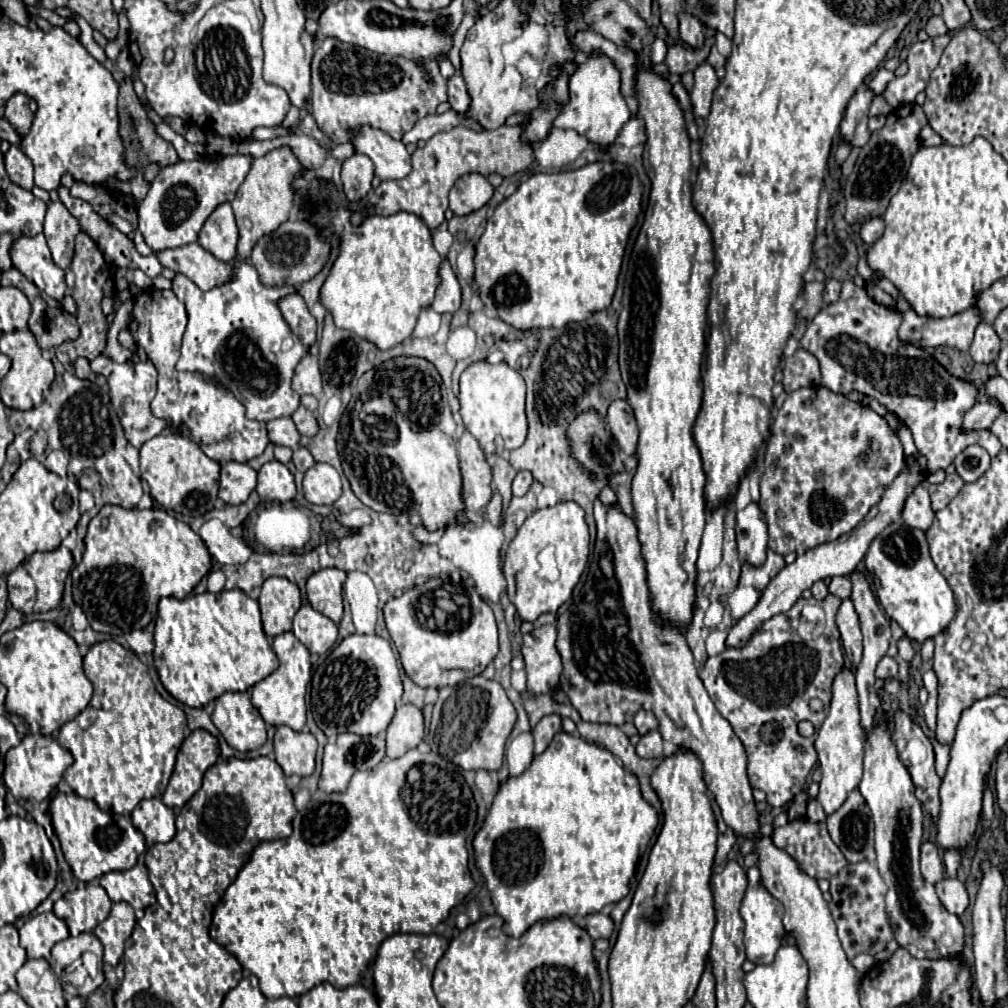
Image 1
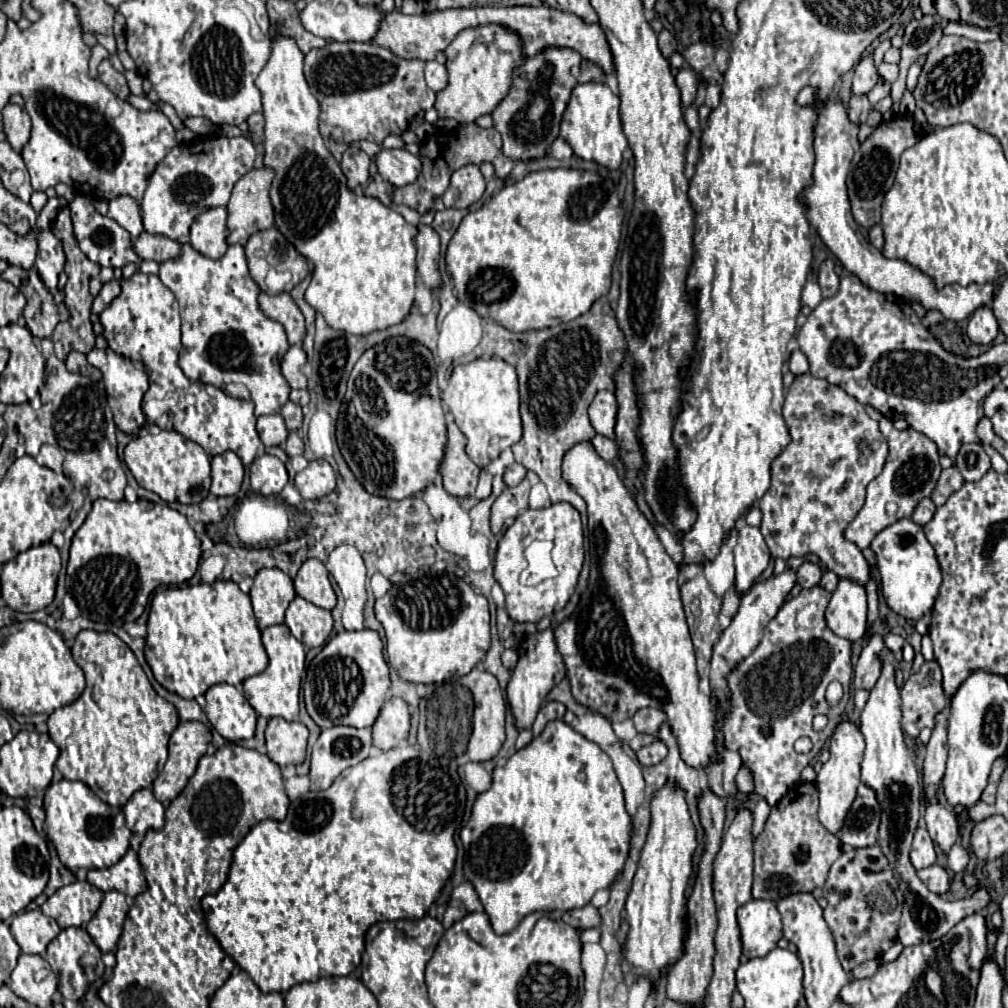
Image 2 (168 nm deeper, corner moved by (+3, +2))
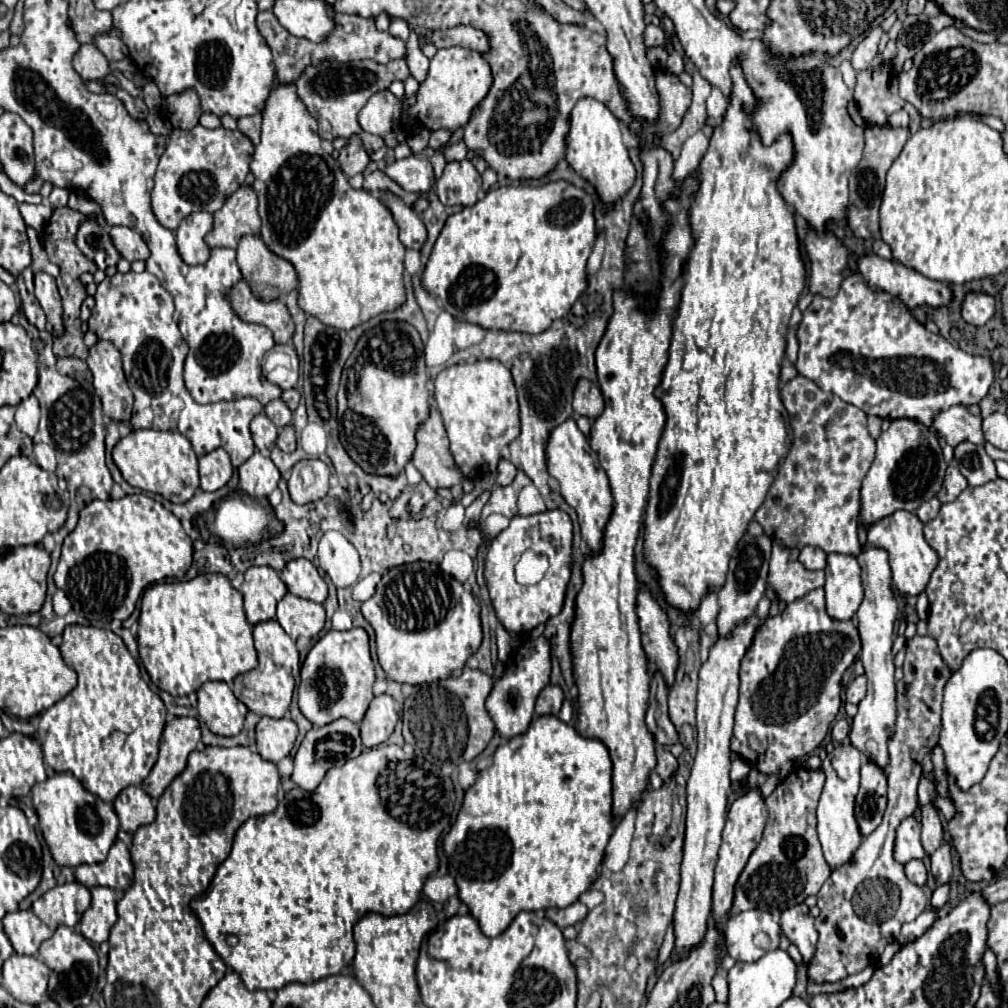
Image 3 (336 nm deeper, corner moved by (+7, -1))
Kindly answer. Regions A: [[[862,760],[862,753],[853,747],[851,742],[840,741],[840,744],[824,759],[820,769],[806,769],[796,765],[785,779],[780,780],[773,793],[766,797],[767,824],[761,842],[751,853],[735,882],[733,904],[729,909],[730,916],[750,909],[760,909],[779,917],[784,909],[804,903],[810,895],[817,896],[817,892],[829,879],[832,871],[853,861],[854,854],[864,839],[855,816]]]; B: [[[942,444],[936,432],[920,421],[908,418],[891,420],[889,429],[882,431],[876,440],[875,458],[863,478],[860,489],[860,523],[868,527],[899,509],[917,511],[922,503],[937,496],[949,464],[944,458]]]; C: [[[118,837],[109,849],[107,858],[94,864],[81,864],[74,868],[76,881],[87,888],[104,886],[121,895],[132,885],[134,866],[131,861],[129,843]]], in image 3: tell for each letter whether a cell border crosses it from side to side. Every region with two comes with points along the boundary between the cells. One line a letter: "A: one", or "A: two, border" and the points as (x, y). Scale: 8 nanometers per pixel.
A: two, border (822, 767), (825, 779), (815, 809), (816, 831), (825, 863), (831, 871)
B: one
C: one

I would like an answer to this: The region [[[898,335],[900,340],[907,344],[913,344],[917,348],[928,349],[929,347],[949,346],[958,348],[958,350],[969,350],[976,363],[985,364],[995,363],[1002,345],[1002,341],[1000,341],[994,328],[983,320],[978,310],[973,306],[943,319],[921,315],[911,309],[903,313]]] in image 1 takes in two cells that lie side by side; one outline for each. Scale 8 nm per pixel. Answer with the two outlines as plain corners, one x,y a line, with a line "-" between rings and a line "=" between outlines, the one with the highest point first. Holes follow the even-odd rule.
973,306
943,319
921,315
911,309
903,313
898,335
900,340
917,348
949,346
969,350
974,331
982,319
=
982,319
974,331
974,339
970,343
969,353
976,363
995,363
1001,345
1002,341
994,328

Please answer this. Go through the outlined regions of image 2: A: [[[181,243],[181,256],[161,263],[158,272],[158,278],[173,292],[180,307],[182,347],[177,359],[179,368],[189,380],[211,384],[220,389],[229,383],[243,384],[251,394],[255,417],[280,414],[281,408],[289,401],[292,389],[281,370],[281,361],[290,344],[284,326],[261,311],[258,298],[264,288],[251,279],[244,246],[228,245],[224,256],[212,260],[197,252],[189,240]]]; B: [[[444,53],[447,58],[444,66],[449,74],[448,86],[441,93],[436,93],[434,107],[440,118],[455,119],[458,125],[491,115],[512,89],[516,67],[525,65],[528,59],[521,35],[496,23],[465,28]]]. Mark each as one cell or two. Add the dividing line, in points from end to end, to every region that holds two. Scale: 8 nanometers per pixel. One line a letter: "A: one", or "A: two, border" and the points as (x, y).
A: one
B: one

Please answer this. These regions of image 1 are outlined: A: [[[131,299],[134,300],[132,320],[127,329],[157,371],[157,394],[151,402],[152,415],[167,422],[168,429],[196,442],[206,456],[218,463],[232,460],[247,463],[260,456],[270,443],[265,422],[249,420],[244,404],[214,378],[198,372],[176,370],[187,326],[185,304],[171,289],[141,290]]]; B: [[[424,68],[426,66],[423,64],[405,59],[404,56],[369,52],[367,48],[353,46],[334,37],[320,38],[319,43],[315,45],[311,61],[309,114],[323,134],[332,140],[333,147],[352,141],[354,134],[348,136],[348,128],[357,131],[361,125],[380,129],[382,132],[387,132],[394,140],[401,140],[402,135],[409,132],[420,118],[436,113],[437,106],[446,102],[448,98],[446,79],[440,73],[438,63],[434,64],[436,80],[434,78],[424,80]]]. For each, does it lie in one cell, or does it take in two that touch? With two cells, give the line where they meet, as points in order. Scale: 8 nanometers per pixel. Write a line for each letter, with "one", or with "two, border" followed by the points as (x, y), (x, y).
A: one
B: one

